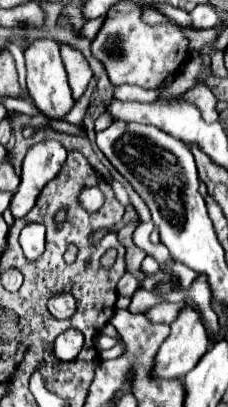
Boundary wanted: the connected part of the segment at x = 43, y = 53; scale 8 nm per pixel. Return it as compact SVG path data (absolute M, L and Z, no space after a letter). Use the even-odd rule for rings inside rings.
M48 38L34 40L24 50L24 58L26 58L26 70L28 70L26 86L28 86L28 92L30 92L30 96L34 100L34 104L50 118L64 116L72 108L74 98L72 98L72 90L68 86L66 70L62 66L58 44L54 40L48 40Z

